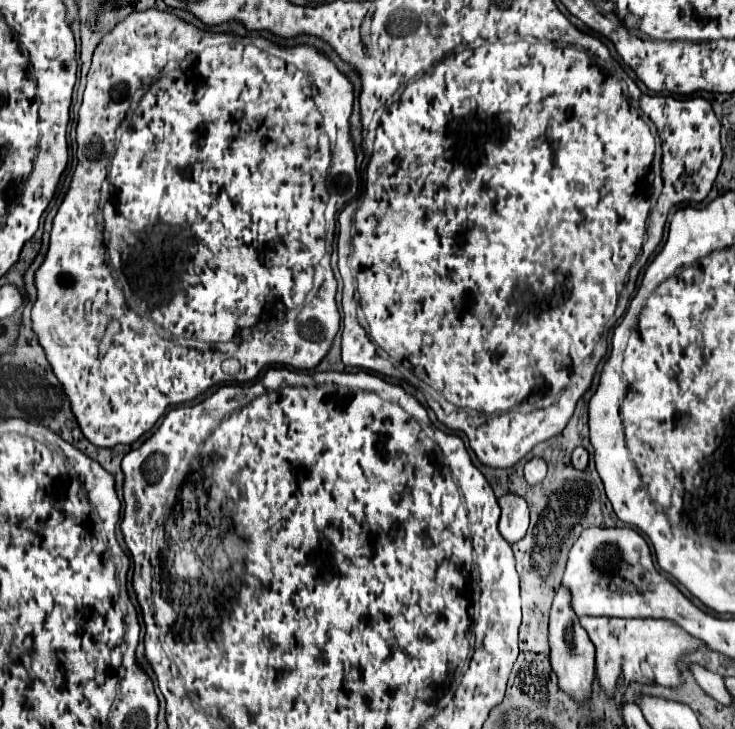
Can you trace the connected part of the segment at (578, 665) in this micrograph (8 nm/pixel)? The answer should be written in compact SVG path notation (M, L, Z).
M560 587L556 591L552 611L550 611L550 663L554 673L558 675L560 689L564 689L574 699L582 701L588 699L590 685L596 679L594 671L594 645L590 637L584 633L584 629L578 623L578 617L572 609L572 595L568 587Z

